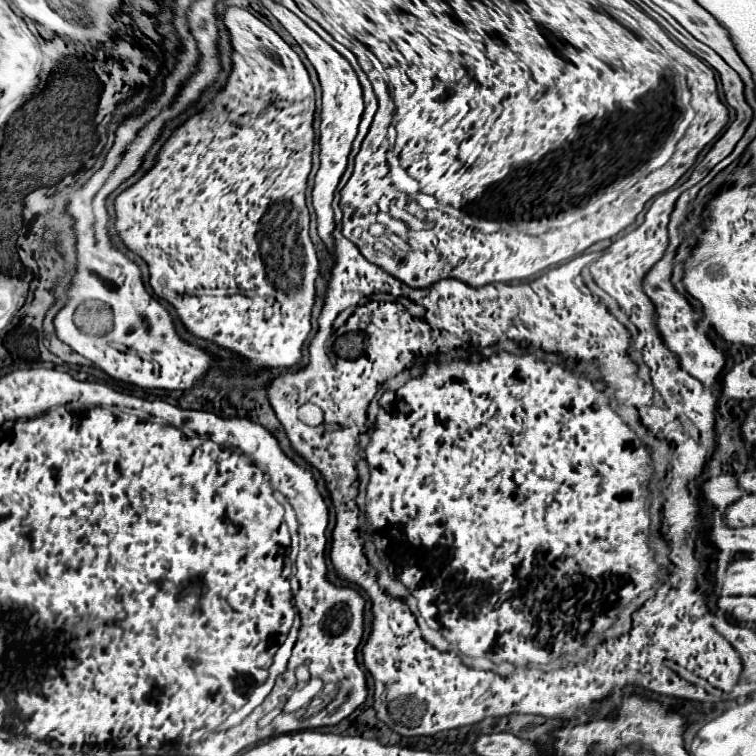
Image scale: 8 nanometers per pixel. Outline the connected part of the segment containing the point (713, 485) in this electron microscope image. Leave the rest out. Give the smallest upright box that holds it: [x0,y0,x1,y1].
[703,475,749,507]

